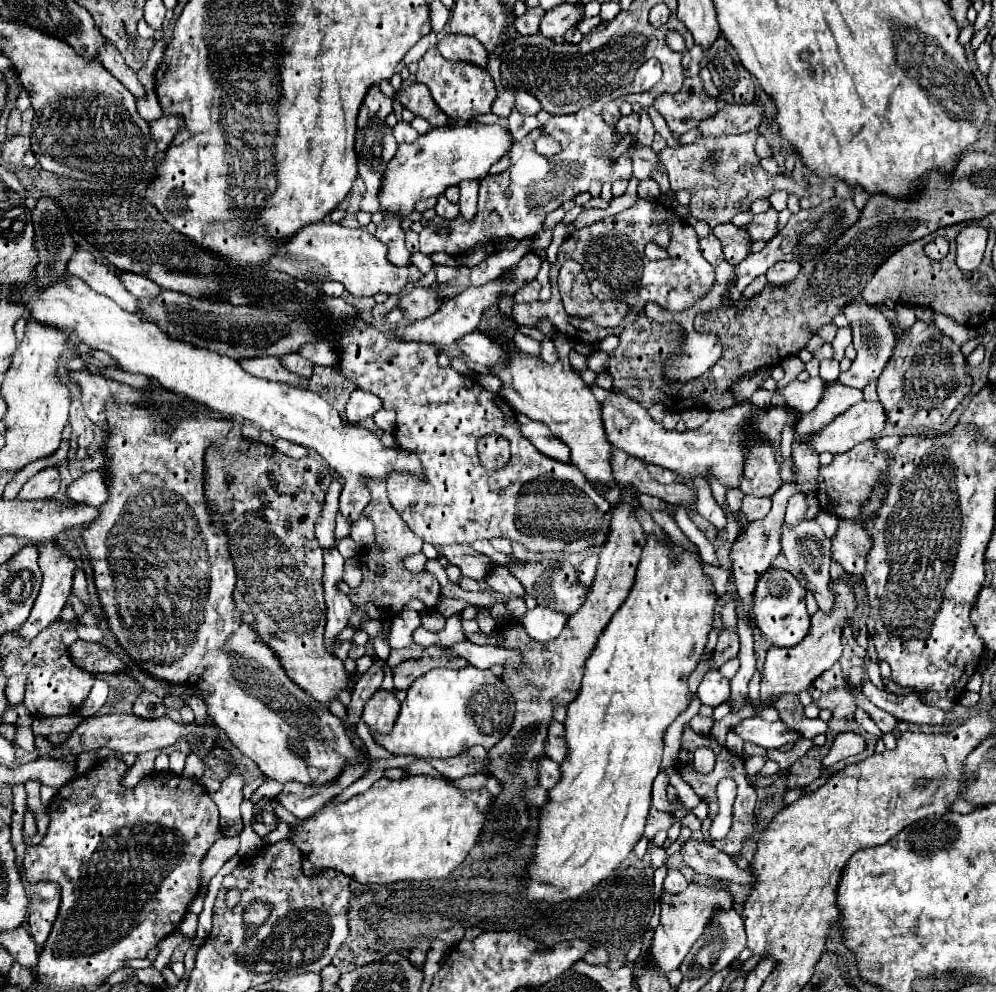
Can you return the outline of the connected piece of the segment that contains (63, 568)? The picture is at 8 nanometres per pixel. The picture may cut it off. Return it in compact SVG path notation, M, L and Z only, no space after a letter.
M41 541L37 543L37 551L39 551L39 567L43 573L43 583L41 583L41 591L39 597L31 609L29 619L25 621L25 625L19 629L19 635L23 639L33 639L41 629L45 629L51 621L55 621L61 613L61 609L65 607L69 595L71 595L71 583L73 583L73 573L75 573L75 559L55 541Z

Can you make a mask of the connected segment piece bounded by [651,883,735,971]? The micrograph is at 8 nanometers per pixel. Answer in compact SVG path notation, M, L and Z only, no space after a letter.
M689 883L689 887L683 893L661 893L661 921L655 929L653 943L651 943L651 961L663 969L673 971L681 965L683 957L689 953L691 945L701 937L705 931L705 925L713 919L713 913L717 909L733 909L735 899L727 889L701 889L701 885Z

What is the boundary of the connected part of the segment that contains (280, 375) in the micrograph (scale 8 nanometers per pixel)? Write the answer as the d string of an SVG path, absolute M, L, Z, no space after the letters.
M249 357L245 361L239 361L241 367L255 375L255 377L265 377L269 381L281 381L281 383L289 383L289 385L307 385L307 379L301 379L293 373L289 373L287 369L281 367L277 357Z

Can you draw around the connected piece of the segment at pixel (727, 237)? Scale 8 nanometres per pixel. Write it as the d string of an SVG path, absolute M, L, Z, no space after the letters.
M733 223L729 225L717 225L713 229L713 233L719 237L719 241L723 243L723 253L725 259L731 265L737 265L739 261L743 261L749 253L751 253L751 245L753 239L749 237L749 233L741 227L735 227Z

